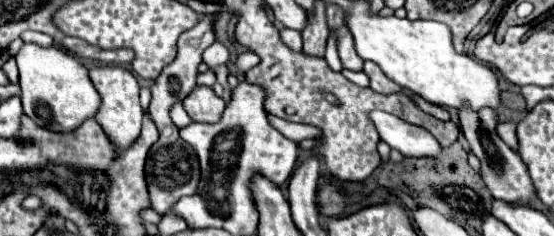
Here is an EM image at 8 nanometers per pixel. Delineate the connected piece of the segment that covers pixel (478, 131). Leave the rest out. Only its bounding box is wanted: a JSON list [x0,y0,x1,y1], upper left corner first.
[458,105,536,205]

